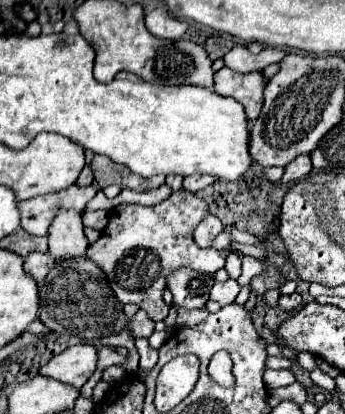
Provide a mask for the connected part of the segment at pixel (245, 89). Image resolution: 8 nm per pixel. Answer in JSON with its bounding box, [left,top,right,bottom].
[215,67,265,119]

